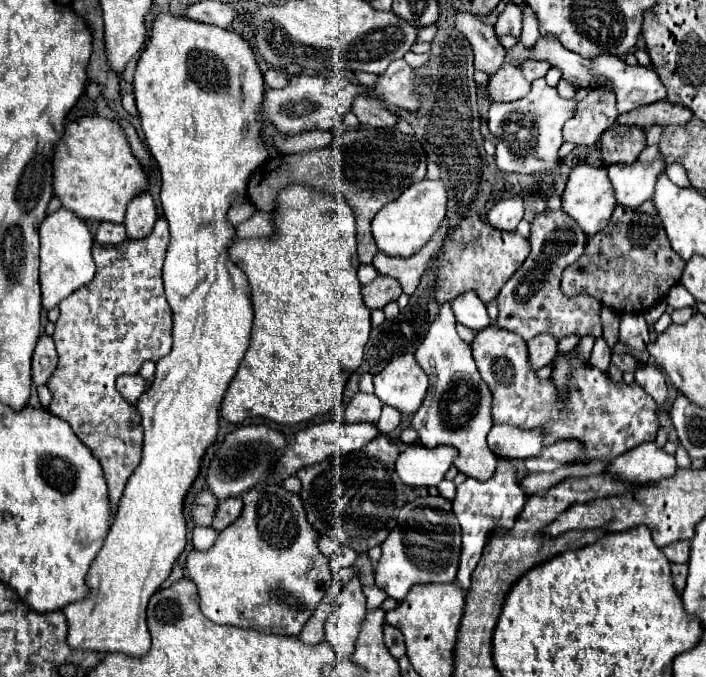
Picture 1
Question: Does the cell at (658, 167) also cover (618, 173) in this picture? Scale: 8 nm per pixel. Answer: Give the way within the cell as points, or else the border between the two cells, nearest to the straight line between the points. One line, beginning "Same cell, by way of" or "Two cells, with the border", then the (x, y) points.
Same cell, by way of (641, 182)

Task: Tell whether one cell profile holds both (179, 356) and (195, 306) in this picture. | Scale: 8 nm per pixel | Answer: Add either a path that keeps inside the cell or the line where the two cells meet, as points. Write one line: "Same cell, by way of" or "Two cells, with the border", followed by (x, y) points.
Same cell, by way of (192, 347), (201, 311)

